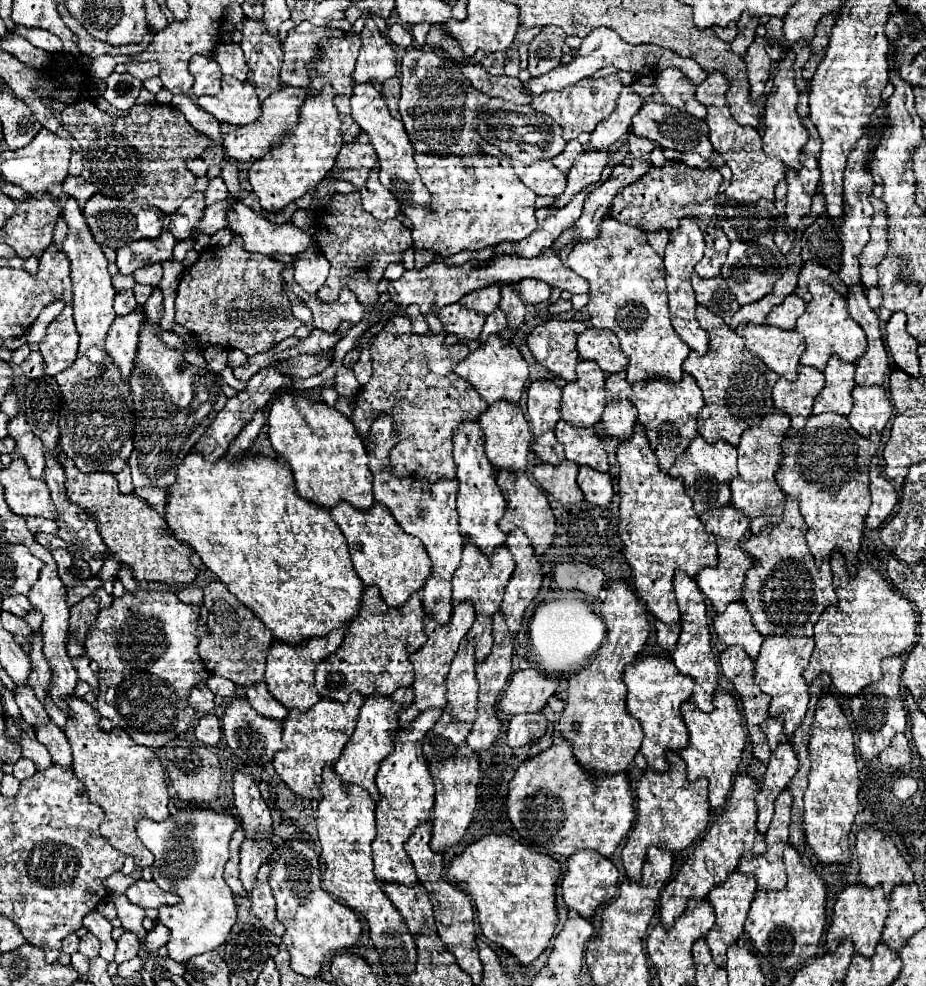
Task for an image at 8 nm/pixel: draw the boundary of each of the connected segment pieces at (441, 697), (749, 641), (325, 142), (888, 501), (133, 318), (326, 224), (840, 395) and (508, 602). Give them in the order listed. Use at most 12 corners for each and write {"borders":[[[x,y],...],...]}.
{"borders":[[[454,603],[448,625],[426,621],[428,641],[410,657],[414,703],[400,725],[446,705],[446,675],[474,621]],[[742,601],[714,619],[724,645],[740,645],[754,661],[764,637]],[[334,89],[248,171],[264,211],[316,187],[342,149]],[[870,465],[872,505],[866,525],[878,529],[898,503],[880,465]],[[144,309],[116,317],[106,351],[128,383]],[[358,191],[316,209],[330,275],[318,299],[380,297],[390,263],[412,247],[398,219],[374,219]],[[832,355],[814,413],[852,409],[854,363]],[[522,529],[506,545],[516,569],[504,589],[502,611],[510,633],[540,591],[542,571]]]}

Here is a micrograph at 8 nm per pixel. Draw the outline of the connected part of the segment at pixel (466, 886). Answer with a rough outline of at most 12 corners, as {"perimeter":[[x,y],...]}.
{"perimeter":[[486,835],[446,869],[482,933],[530,965],[556,929],[560,863]]}

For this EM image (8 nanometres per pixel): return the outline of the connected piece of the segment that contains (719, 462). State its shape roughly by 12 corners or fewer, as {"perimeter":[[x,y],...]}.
{"perimeter":[[700,435],[668,475],[698,515],[728,505],[736,447]]}

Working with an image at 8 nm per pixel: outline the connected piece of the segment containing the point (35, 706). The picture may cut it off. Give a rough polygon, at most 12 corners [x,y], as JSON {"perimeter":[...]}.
{"perimeter":[[26,683],[14,687],[22,719],[30,725],[48,721],[48,715]]}

